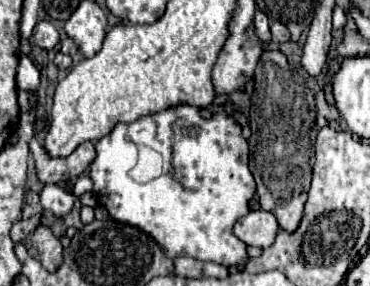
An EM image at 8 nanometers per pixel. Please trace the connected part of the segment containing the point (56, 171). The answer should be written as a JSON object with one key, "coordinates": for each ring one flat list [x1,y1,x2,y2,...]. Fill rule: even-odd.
{"coordinates":[[33,138,30,141,30,152,35,157,38,179,44,185,76,179,82,173,86,173,86,169,94,161,94,143,92,141,80,143,68,157,44,157,38,161,38,151,42,151,42,147,38,147,38,141]]}

